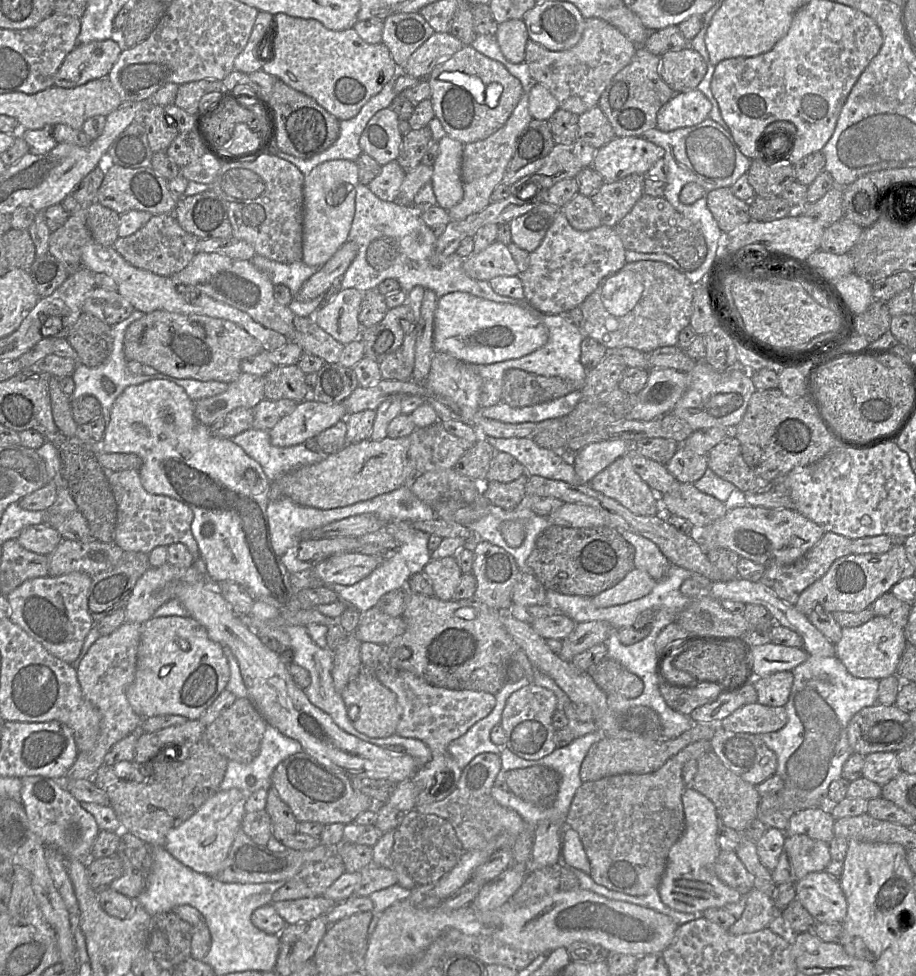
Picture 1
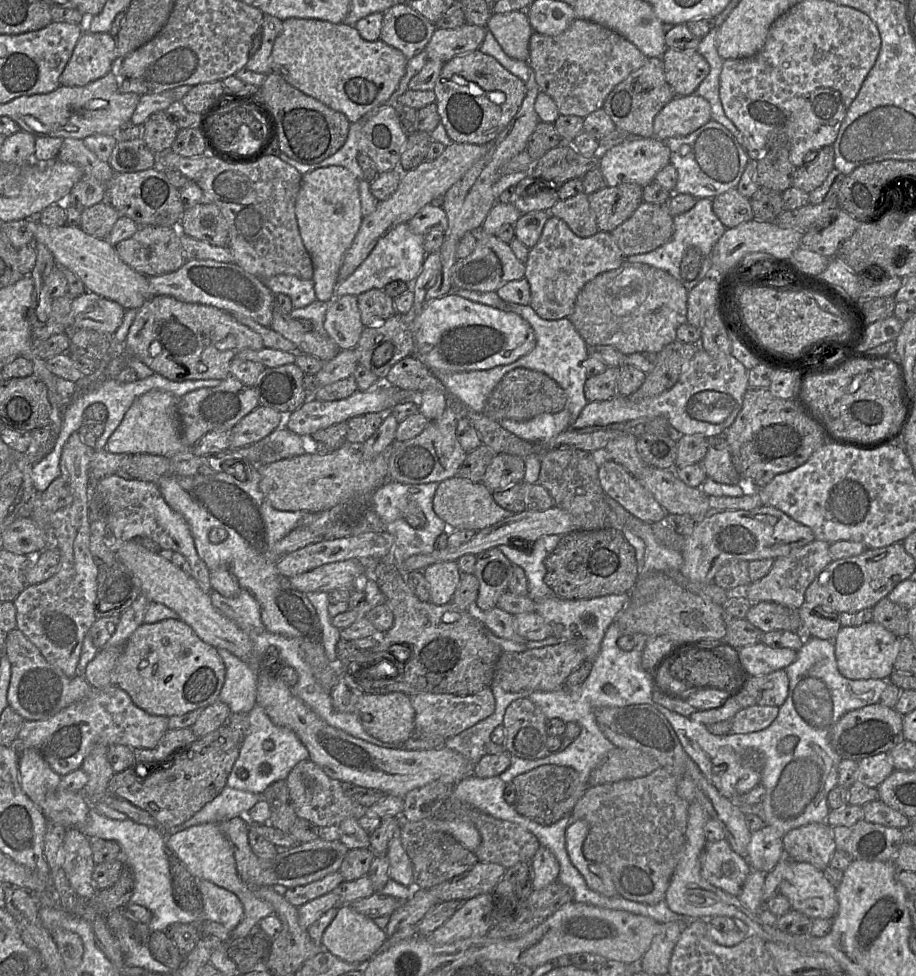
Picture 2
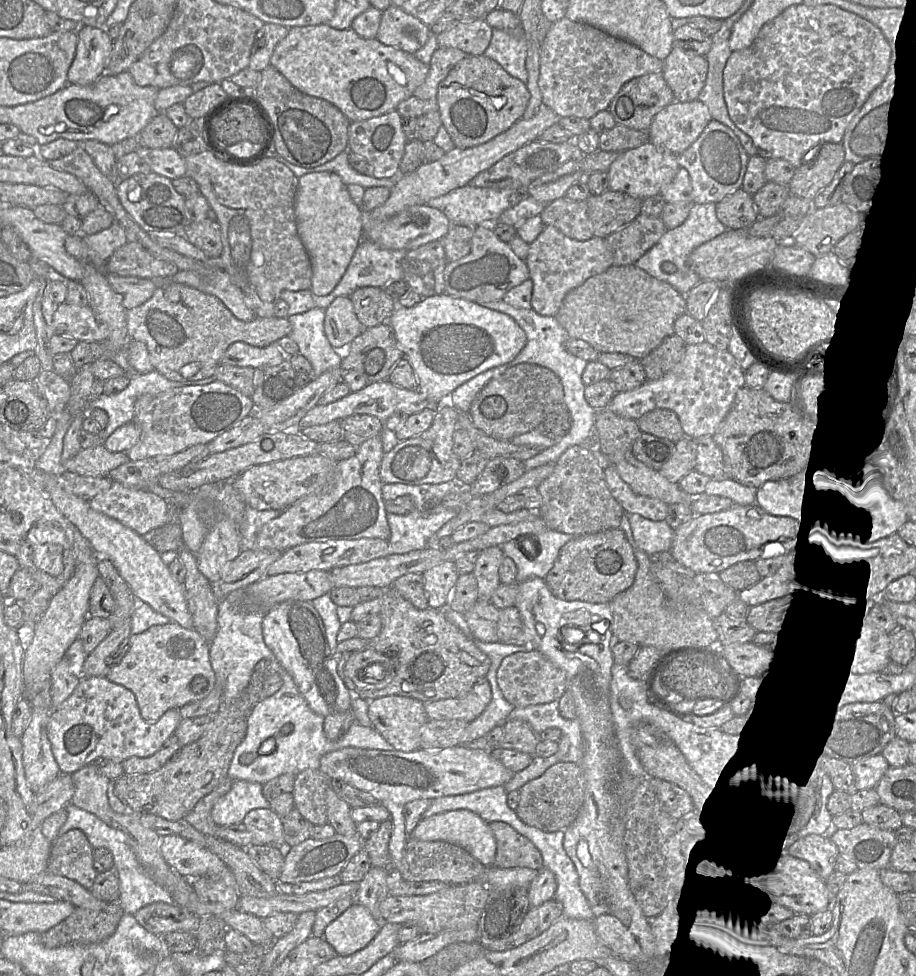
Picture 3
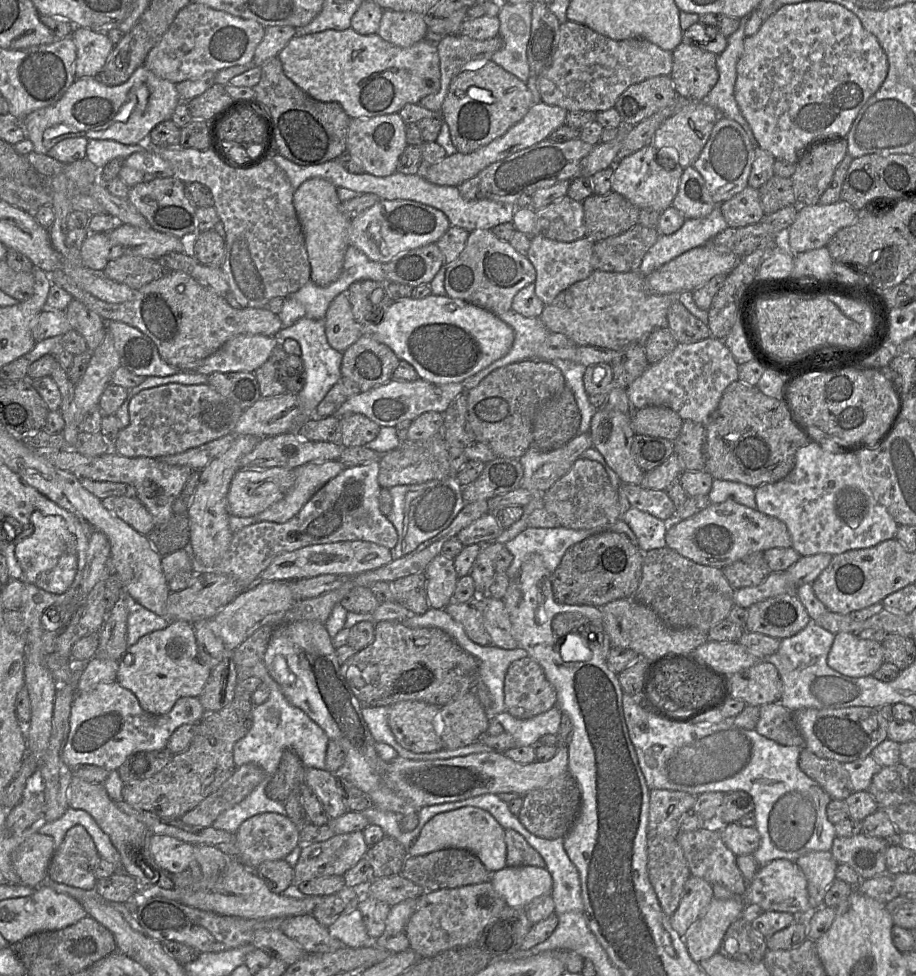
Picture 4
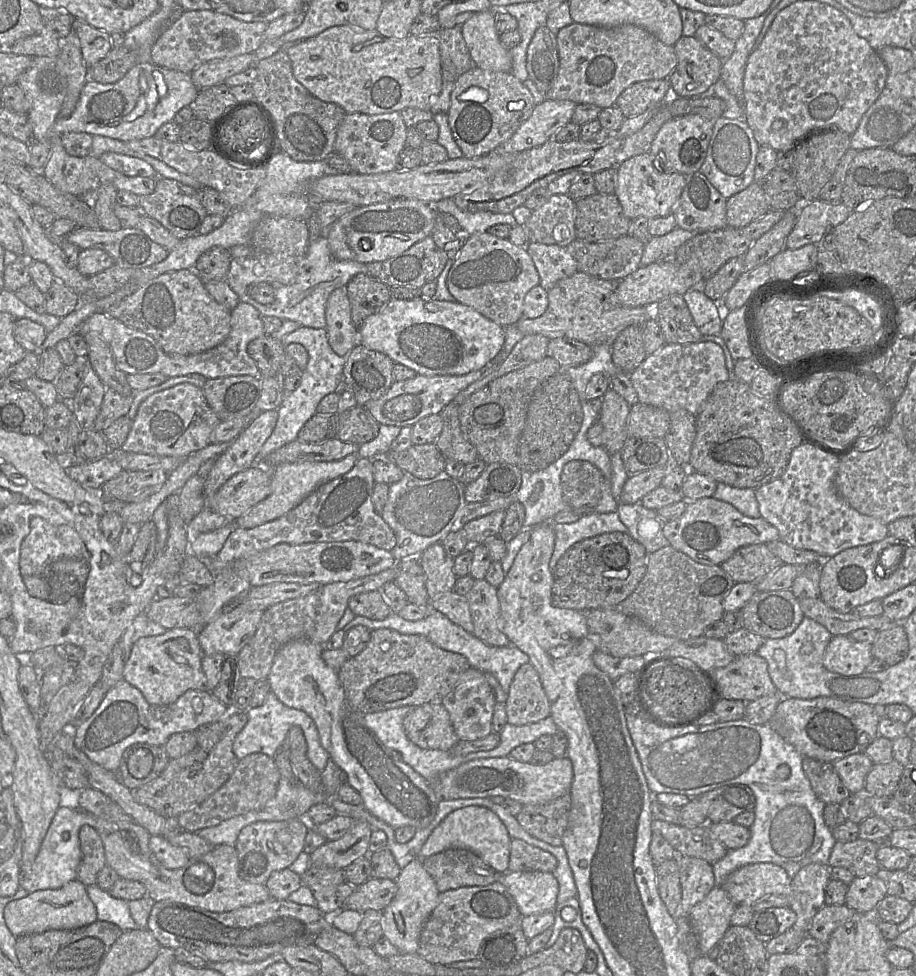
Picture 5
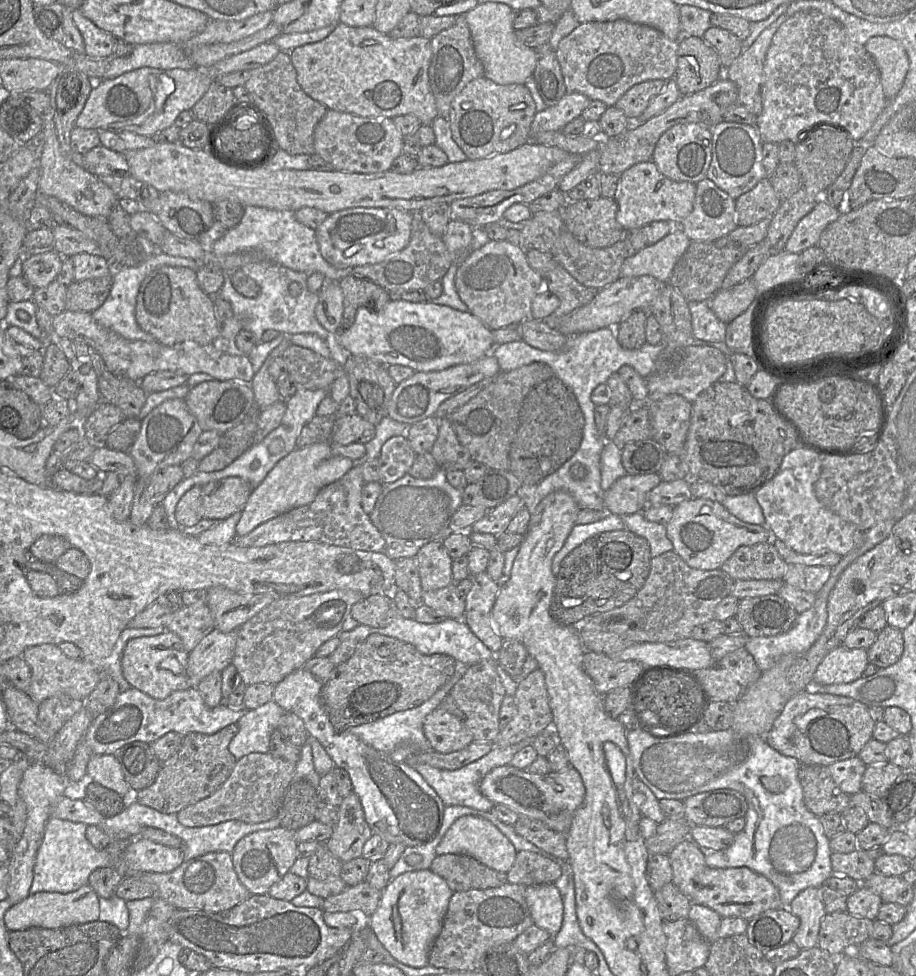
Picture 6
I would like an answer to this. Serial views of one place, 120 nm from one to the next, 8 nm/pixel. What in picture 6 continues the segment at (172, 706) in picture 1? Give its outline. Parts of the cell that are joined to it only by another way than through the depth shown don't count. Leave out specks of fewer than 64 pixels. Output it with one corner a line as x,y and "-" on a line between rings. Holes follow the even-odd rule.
164,633
131,639
124,648
121,667
124,678
134,688
154,699
164,699
174,691
191,687
186,668
189,652
175,633

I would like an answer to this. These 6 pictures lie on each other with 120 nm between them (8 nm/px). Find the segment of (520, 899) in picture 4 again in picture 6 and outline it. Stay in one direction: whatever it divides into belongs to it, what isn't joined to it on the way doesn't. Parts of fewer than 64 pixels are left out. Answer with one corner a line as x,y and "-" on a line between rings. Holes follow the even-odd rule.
554,883
524,888
525,899
534,924
553,938
563,921
563,898

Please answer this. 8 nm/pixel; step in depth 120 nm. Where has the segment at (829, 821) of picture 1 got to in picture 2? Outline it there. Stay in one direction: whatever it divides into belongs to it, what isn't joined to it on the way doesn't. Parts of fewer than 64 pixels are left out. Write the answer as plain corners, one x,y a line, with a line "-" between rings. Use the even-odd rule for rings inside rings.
811,823
783,836
784,854
792,861
807,862
824,871
837,850
833,828
827,823

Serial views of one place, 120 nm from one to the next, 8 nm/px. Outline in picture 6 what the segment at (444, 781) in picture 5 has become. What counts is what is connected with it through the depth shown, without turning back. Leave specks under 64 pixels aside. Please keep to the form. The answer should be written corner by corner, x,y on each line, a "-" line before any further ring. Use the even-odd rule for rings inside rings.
510,764
498,766
488,772
479,785
481,793
494,804
504,804
532,819
543,822
548,828
566,833
573,815
585,798
585,786
580,773
572,766
558,772
535,774

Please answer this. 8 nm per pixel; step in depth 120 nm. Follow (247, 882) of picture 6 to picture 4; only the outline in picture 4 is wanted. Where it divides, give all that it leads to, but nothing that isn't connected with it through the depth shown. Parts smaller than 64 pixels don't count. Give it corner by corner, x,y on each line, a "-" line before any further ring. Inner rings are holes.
265,812
246,819
235,833
234,845
240,861
256,872
264,861
283,860
300,846
300,829
284,814

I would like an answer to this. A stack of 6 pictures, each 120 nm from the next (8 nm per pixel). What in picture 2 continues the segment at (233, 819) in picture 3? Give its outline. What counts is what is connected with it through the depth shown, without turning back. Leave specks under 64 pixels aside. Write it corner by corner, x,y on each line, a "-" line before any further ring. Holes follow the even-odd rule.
225,786
213,800
204,805
199,812
180,825
178,829
205,823
221,823
235,817
246,816
249,809
261,798
262,794

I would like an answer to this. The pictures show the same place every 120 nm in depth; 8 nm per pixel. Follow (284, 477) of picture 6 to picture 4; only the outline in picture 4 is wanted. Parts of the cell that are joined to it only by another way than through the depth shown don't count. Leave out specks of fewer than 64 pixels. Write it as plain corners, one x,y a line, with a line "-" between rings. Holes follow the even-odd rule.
338,460
313,461
295,469
296,479
284,498
257,514
256,522
284,523
292,518
310,497
345,466

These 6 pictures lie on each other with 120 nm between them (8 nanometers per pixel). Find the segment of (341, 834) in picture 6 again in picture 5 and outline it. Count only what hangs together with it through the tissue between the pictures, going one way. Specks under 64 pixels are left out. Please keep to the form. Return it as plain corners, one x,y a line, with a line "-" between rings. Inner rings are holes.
354,820
344,836
326,841
309,854
310,865
344,870
355,860
369,855
372,830
365,821

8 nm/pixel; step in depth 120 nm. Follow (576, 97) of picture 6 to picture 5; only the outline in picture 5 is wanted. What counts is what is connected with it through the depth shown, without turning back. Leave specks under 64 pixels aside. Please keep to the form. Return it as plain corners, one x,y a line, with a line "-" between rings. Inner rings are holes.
545,99
536,104
529,118
492,152
517,154
543,145
571,121
576,106
571,100

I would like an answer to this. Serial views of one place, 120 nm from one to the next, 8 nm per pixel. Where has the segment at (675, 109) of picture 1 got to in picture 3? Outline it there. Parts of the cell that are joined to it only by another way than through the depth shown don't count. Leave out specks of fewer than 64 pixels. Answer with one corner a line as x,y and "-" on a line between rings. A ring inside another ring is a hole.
699,99
672,103
653,118
649,141
678,155
685,151
712,120
708,106

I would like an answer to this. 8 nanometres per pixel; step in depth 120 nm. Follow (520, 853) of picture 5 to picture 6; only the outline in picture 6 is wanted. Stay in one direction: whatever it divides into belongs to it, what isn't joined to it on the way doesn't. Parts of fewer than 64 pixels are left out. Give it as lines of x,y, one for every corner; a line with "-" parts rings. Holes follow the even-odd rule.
518,851
511,869
506,873
509,883
523,887
554,883
562,867
552,859
531,851

